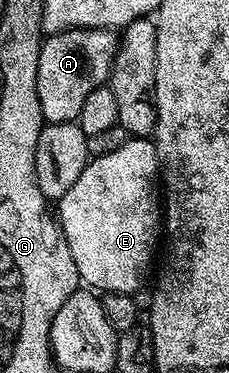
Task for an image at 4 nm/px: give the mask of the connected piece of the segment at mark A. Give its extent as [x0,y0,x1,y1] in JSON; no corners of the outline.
[38,28,117,124]

